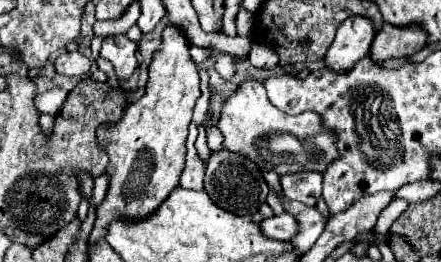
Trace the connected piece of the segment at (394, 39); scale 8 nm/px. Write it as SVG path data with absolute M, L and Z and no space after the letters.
M384 24L384 28L372 40L370 60L382 66L386 60L408 58L416 54L418 50L424 48L424 44L424 32L416 30L416 26L398 28Z

